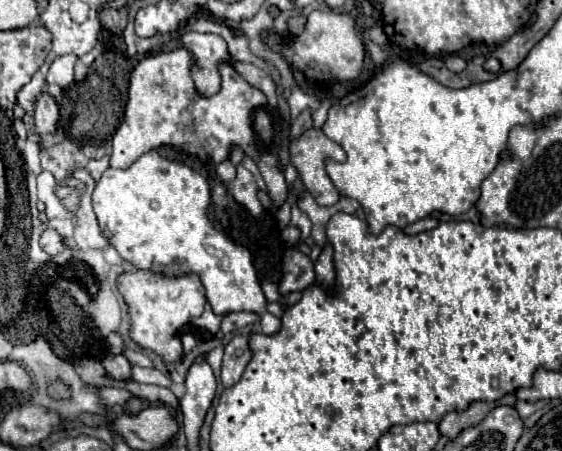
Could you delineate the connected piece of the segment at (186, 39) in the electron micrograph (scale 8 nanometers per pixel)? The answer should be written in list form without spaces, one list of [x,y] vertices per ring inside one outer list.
[[[185,32],[181,42],[195,56],[195,66],[191,68],[191,78],[195,80],[197,90],[205,96],[205,92],[219,90],[221,78],[217,72],[217,62],[229,62],[231,56],[227,52],[227,44],[217,34],[201,34],[201,32]]]

